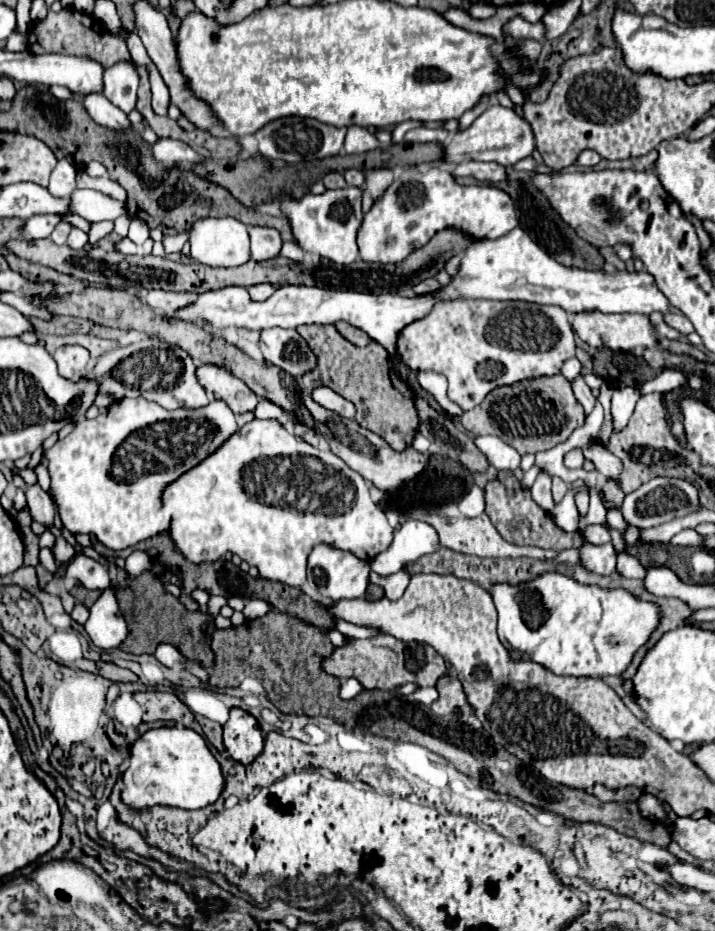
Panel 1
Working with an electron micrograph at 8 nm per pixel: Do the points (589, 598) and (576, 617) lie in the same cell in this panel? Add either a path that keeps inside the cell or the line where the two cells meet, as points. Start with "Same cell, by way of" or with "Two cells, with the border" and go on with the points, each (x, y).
Same cell, by way of (590, 613)

